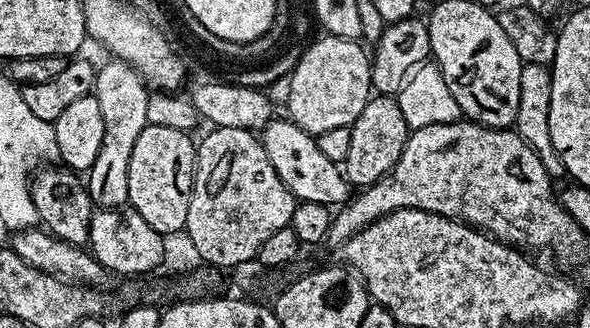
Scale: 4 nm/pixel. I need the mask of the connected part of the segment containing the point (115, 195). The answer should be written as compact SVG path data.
M109 61L97 67L92 91L104 116L104 141L100 143L96 164L92 164L88 172L88 189L91 202L100 210L116 210L129 203L128 164L140 132L148 125L147 107L151 96L146 83L128 63Z

